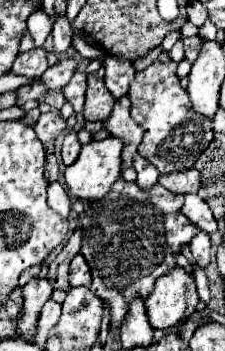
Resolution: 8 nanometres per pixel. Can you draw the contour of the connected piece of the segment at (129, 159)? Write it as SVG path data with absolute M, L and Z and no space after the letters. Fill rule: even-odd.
M121 96L115 106L113 106L113 112L111 116L107 118L105 122L105 130L123 140L123 168L131 166L133 164L133 158L137 154L137 146L141 144L141 138L143 138L143 130L141 126L129 116L129 98L127 96Z

